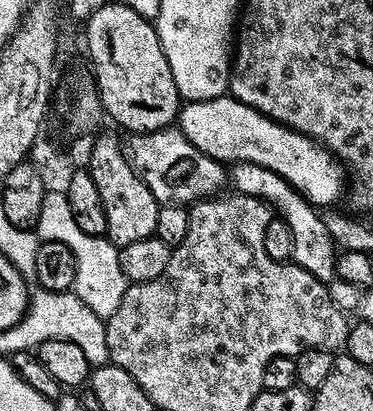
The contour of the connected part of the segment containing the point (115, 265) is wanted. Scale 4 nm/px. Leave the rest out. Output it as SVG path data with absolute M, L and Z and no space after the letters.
M45 191L42 198L42 214L38 214L35 232L41 240L53 240L70 246L76 259L76 296L101 318L112 316L114 310L118 310L118 302L122 302L122 294L126 294L130 283L122 274L120 248L105 237L91 236L86 234L86 230L78 230L78 222L74 222L70 202L63 191Z

